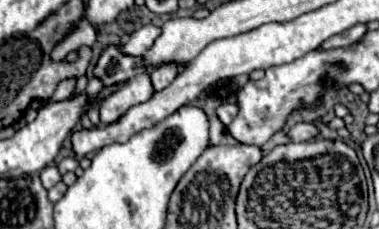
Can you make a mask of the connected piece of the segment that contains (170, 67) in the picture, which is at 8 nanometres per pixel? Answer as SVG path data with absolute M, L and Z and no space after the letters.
M168 62L168 64L152 68L150 78L152 78L154 88L160 90L160 88L166 88L176 78L176 74L178 74L178 64L176 62Z

